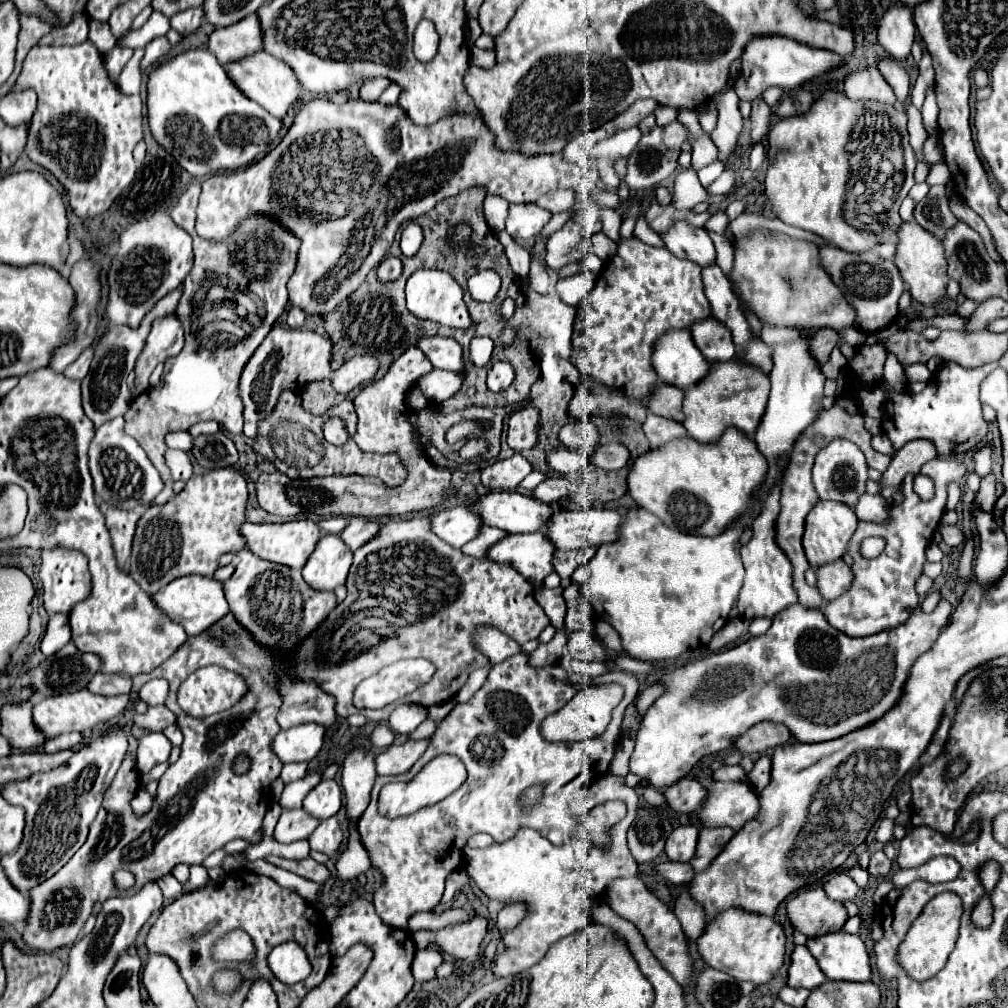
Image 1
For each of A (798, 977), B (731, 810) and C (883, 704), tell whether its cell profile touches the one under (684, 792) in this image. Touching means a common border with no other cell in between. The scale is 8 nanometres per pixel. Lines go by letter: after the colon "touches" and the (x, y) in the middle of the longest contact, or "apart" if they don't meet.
A: apart
B: touches (705, 799)
C: touches (676, 781)

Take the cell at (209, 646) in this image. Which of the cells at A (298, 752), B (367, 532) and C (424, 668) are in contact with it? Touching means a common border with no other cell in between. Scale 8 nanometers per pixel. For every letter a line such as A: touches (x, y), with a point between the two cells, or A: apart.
A: touches (272, 750)
B: touches (372, 538)
C: touches (379, 671)

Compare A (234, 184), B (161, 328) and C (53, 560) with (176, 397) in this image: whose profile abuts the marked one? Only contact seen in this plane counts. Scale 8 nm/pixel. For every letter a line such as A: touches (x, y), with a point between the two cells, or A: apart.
A: touches (237, 227)
B: touches (183, 336)
C: apart

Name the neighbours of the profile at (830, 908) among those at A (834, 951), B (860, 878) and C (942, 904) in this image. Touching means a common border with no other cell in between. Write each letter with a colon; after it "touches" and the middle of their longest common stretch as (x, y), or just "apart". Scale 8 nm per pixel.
A: touches (825, 933)
B: apart
C: apart

